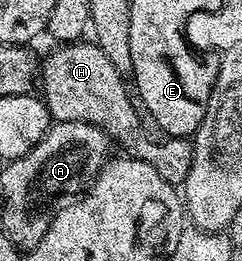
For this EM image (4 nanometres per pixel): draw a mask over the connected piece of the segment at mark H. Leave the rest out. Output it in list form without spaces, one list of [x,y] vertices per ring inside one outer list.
[[[76,41],[69,44],[60,44],[54,49],[55,51],[51,52],[47,57],[46,55],[44,56],[40,64],[39,78],[41,98],[52,120],[60,123],[92,124],[94,127],[99,127],[110,136],[112,142],[118,148],[120,146],[124,150],[122,152],[126,158],[145,161],[147,165],[153,166],[153,169],[156,169],[157,173],[165,181],[169,181],[171,186],[182,186],[182,183],[188,177],[188,166],[191,163],[190,140],[184,136],[168,136],[167,138],[160,139],[161,141],[153,143],[141,132],[140,112],[134,100],[132,99],[131,101],[129,97],[129,93],[125,87],[126,80],[124,76],[117,73],[117,69],[114,68],[112,61],[109,60],[109,57],[94,42]]]

